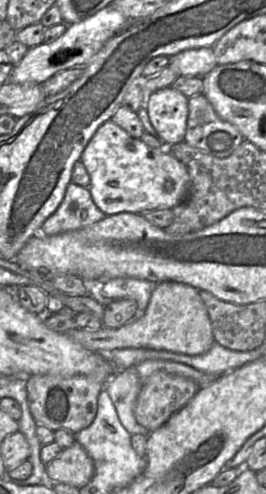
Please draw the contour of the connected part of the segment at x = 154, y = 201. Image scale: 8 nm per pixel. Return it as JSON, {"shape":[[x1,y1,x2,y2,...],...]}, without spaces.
{"shape":[[112,120,95,132,80,162,89,177,89,192,95,205,106,215,121,212,142,214,156,209,172,209,184,201,190,189,190,176,185,165,167,151,165,145,149,148,133,138]]}

